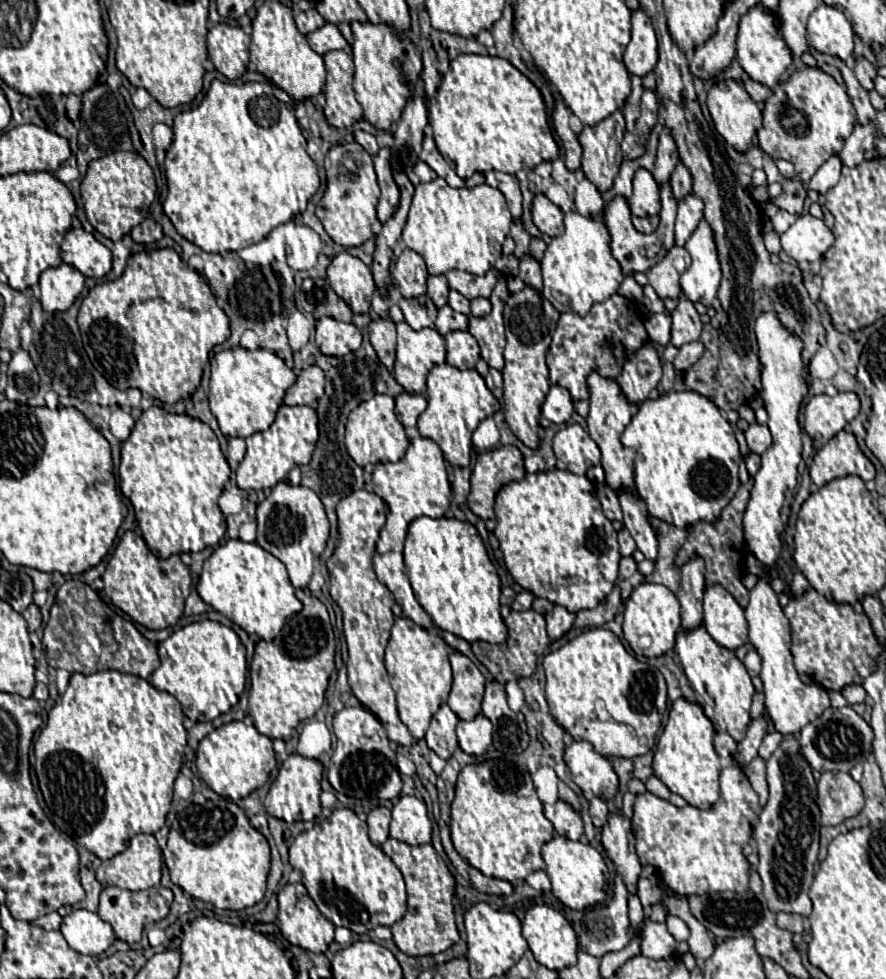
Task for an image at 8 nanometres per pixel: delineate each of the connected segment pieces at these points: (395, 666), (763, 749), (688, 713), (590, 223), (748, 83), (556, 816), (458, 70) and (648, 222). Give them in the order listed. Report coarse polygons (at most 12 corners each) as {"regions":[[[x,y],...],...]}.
{"regions":[[[394,620],[384,666],[400,720],[422,740],[448,700],[448,644]],[[778,732],[766,734],[758,756],[770,758],[778,748],[782,736]],[[672,702],[654,776],[696,808],[718,800],[702,706]],[[566,212],[540,260],[552,290],[586,316],[624,280],[604,220]],[[744,77],[743,84],[751,98],[764,102],[772,93],[770,88]],[[564,800],[544,804],[544,816],[570,840],[584,834],[582,816]],[[454,58],[428,106],[460,178],[556,160],[540,90]],[[632,218],[638,232],[650,234],[656,230],[660,218]]]}

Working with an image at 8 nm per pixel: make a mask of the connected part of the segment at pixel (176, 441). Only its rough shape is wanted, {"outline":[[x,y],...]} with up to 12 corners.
{"outline":[[160,406],[122,442],[120,490],[158,558],[216,548],[230,466]]}

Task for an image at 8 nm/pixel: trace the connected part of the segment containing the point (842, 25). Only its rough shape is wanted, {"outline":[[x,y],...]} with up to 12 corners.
{"outline":[[820,4],[806,24],[808,42],[850,60],[854,30],[834,6]]}

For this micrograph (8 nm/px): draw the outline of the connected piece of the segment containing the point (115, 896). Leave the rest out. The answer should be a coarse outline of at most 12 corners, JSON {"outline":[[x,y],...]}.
{"outline":[[106,886],[98,914],[120,940],[136,944],[142,928],[172,904],[164,886],[138,892]]}

